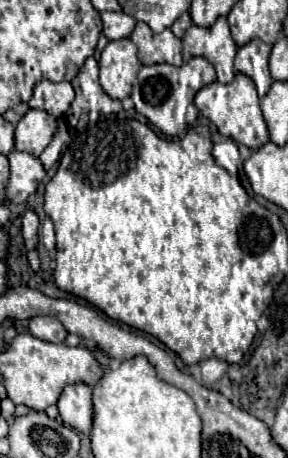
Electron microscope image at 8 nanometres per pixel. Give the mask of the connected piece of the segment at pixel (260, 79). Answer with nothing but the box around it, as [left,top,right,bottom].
[234,39,272,97]

